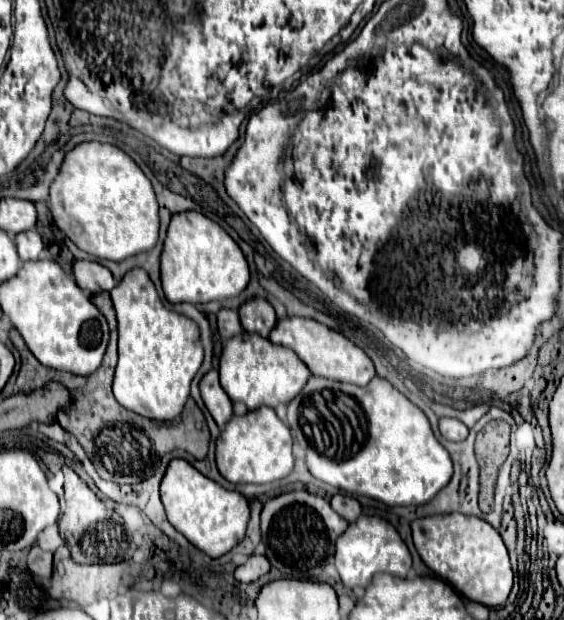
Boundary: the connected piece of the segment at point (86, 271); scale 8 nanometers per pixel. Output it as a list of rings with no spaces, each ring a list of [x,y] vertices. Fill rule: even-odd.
[[[74,261],[72,273],[74,273],[78,287],[88,293],[110,291],[116,285],[112,279],[112,273],[94,261]]]

